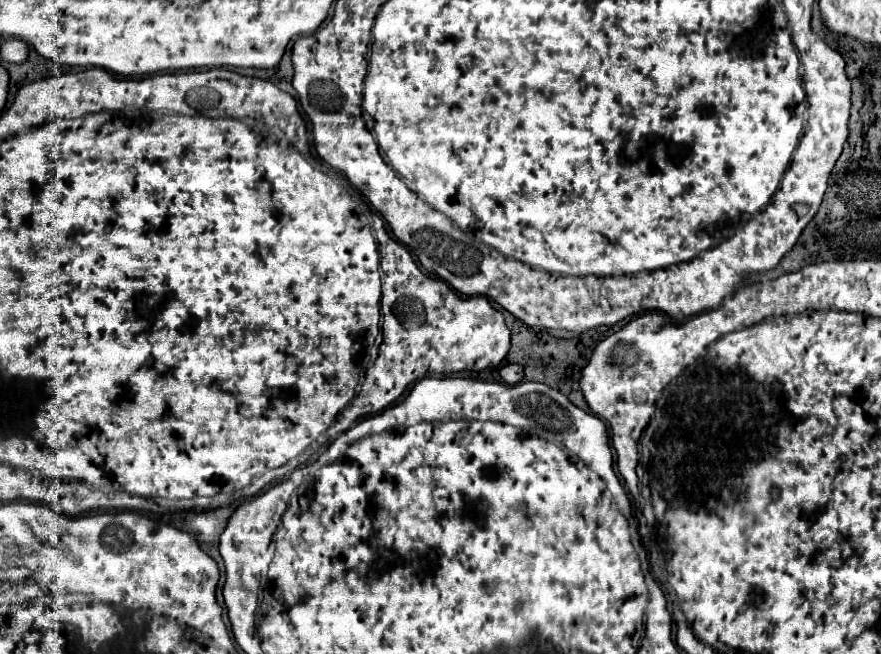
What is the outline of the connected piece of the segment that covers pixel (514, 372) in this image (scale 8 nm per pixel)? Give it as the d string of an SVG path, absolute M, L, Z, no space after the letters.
M507 363L507 365L501 365L499 375L501 375L501 379L505 383L515 385L515 383L523 381L523 367L521 365L515 365L515 363Z

